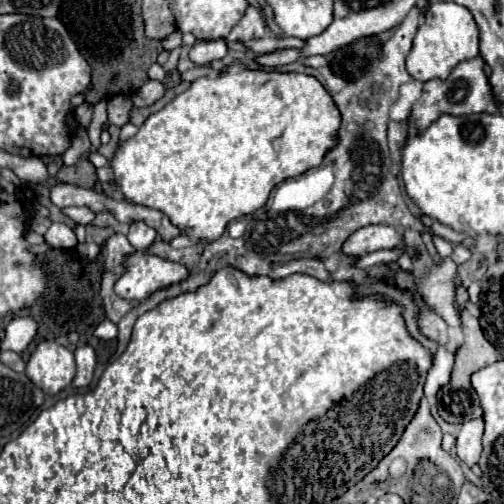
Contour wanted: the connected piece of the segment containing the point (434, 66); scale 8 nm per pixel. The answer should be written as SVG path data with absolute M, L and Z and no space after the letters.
M436 1L428 9L424 23L414 37L412 51L406 59L406 69L418 81L448 79L458 63L468 61L478 53L478 25L472 13L454 1Z

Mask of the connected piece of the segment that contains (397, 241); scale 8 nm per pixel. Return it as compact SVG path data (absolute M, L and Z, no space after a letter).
M368 225L368 227L362 227L356 233L352 233L346 239L342 251L346 255L362 257L362 255L368 255L378 249L394 249L394 247L402 245L402 239L404 239L404 235L392 225Z

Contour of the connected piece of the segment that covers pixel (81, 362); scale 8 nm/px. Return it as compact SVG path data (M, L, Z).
M82 345L74 351L76 359L76 377L74 377L74 387L86 387L92 381L94 367L96 367L96 353L90 345Z

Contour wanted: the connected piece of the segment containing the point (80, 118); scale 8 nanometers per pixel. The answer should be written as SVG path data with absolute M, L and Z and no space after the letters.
M82 103L80 107L76 107L76 113L74 113L74 117L76 117L76 121L78 121L80 125L88 127L88 125L90 125L90 117L92 117L92 105L88 105L88 103Z

